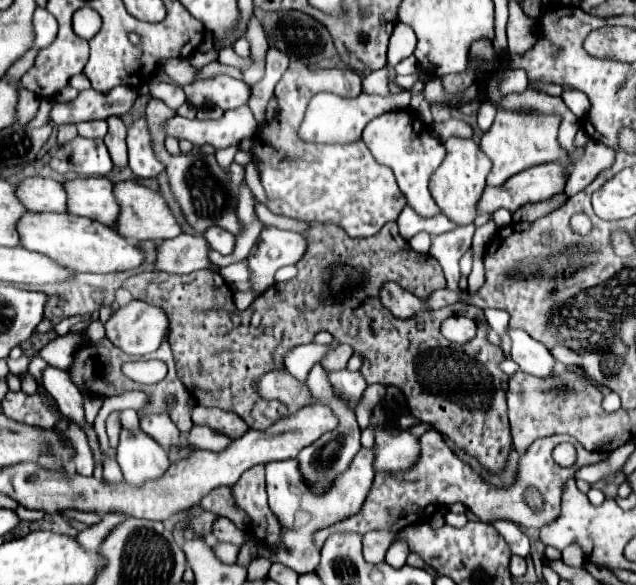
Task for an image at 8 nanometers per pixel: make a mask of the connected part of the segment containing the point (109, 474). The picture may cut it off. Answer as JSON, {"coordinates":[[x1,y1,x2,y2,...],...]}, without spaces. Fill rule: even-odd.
{"coordinates":[[105,458,105,462,103,462,103,476,105,476,107,482,121,482,123,480,121,468,119,468,119,464,113,458]]}

